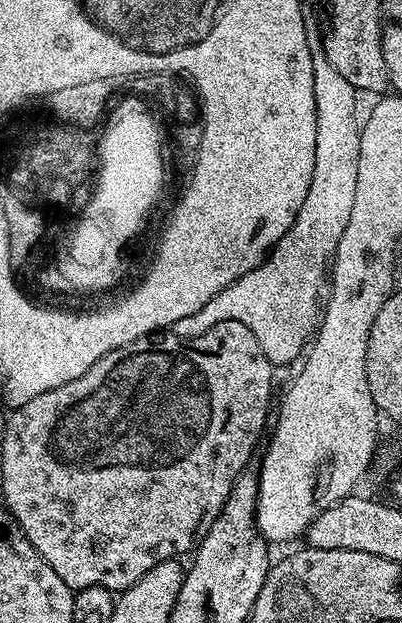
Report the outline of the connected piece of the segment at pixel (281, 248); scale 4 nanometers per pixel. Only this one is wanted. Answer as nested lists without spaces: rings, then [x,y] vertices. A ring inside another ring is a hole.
[[[318,35],[310,37],[316,91],[316,167],[304,204],[296,211],[292,227],[284,231],[274,248],[248,275],[240,275],[240,279],[224,287],[220,295],[208,299],[196,315],[184,315],[184,319],[176,319],[176,323],[168,326],[175,337],[204,335],[206,329],[225,321],[244,323],[244,327],[256,335],[256,343],[260,343],[264,355],[268,355],[275,367],[282,367],[303,356],[321,322],[324,294],[328,289],[328,266],[334,260],[344,227],[348,227],[352,203],[356,203],[356,171],[360,163],[360,97],[325,57],[322,40]]]

